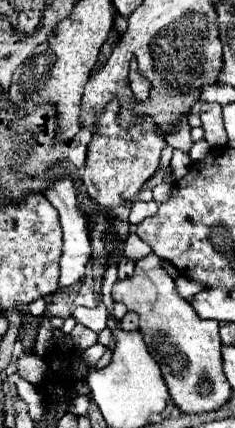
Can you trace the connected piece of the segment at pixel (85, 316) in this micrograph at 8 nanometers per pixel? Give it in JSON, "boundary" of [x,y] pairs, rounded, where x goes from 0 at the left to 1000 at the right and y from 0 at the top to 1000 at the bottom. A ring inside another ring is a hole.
{"boundary":[[[426,706],[404,722],[370,722],[370,717],[328,717],[311,731],[319,750],[362,759],[370,769],[430,778],[447,769],[447,750],[455,750],[455,722],[438,706]]]}

